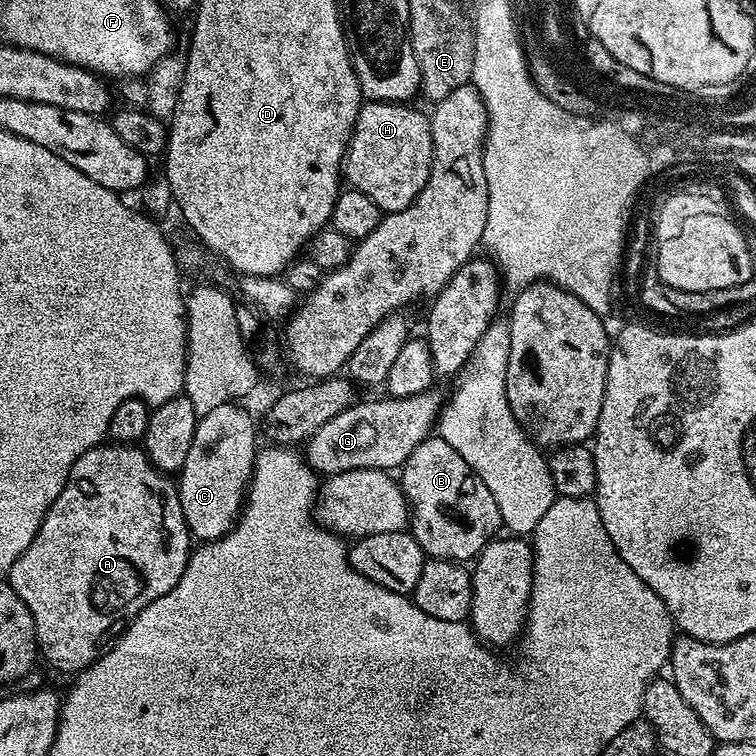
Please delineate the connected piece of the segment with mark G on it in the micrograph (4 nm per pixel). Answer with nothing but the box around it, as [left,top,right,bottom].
[306,390,442,478]

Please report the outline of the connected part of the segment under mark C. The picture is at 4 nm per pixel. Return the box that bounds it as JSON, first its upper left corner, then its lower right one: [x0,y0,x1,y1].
[178,403,258,542]

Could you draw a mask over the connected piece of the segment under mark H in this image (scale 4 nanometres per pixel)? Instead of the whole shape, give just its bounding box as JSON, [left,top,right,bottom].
[342,100,432,213]

